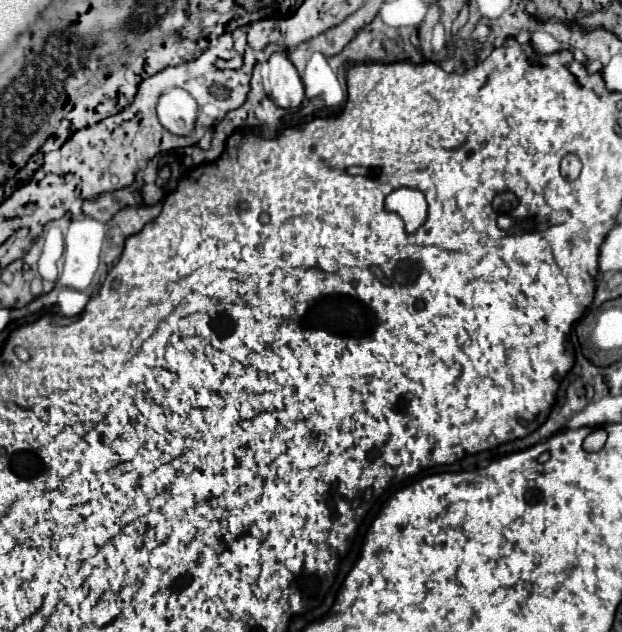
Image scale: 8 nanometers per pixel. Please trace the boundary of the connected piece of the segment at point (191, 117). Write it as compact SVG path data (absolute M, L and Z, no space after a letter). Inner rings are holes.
M169 88L159 96L159 122L173 134L189 134L197 118L197 102L183 88Z

